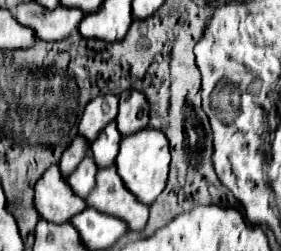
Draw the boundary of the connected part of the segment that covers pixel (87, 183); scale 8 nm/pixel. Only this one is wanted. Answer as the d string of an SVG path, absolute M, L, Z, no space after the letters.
M88 151L86 153L86 157L82 159L82 163L76 167L76 171L66 179L68 181L68 185L72 185L72 189L74 189L74 193L78 193L78 197L82 197L82 199L86 199L88 197L88 193L94 189L94 185L96 185L96 171L98 171L98 167L96 167L96 163L94 163L94 157L92 157L92 153Z

